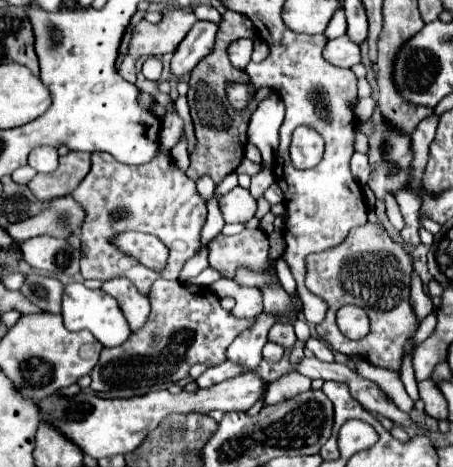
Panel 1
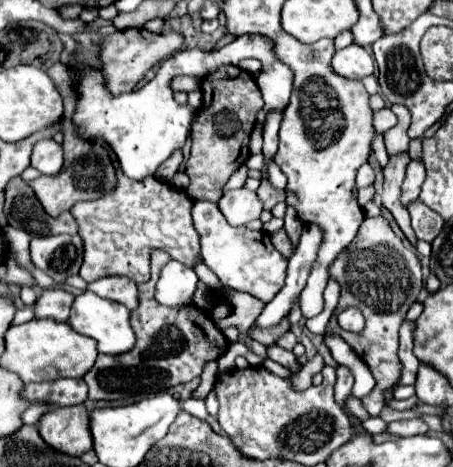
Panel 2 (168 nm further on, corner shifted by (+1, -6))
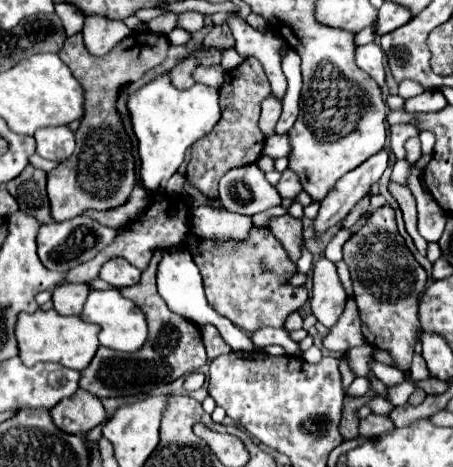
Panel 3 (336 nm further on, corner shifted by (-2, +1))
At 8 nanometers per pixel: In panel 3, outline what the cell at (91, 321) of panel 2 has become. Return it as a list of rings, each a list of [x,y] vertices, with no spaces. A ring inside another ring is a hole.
[[[109,288],[109,290],[91,290],[87,296],[87,302],[83,306],[81,312],[81,320],[89,322],[89,324],[97,324],[101,326],[99,332],[99,342],[111,350],[119,350],[119,352],[135,352],[139,350],[139,346],[143,346],[143,342],[147,340],[147,324],[145,324],[145,316],[143,312],[127,298],[121,296],[121,292],[117,288]]]

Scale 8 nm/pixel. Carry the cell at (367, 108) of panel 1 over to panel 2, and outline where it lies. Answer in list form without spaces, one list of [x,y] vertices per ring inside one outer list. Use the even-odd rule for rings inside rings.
[[[382,109],[382,111],[374,113],[374,127],[376,127],[378,133],[388,131],[388,129],[394,127],[396,123],[398,123],[398,119],[396,119],[396,115],[394,115],[390,109]]]

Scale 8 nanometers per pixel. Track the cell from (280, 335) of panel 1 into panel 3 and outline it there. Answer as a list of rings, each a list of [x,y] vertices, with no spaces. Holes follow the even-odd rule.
[[[253,228],[251,240],[247,240],[247,248],[243,248],[243,256],[231,256],[225,252],[215,252],[211,244],[199,242],[199,256],[195,258],[195,264],[201,270],[203,286],[207,300],[211,308],[229,318],[235,326],[239,326],[243,332],[255,332],[263,326],[271,328],[283,328],[285,318],[299,310],[307,302],[307,290],[305,288],[293,288],[287,284],[287,278],[295,274],[295,264],[287,260],[287,254],[283,252],[283,246],[271,236],[267,228]],[[267,260],[271,264],[271,272],[259,272],[259,262]]]

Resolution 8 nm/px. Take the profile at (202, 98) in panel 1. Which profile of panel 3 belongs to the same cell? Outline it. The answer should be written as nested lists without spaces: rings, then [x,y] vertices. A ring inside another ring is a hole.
[[[251,58],[239,64],[233,70],[225,72],[225,82],[219,88],[219,106],[221,106],[221,120],[215,128],[193,144],[191,160],[187,166],[187,180],[193,188],[197,188],[207,198],[217,198],[217,184],[223,174],[231,168],[251,164],[261,156],[261,148],[265,144],[263,134],[259,132],[257,120],[261,112],[261,102],[271,94],[269,80],[259,64],[259,60]]]

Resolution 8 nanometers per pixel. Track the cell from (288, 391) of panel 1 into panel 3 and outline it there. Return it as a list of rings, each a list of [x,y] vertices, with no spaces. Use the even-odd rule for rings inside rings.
[[[349,298],[339,322],[323,338],[323,348],[331,352],[347,352],[349,348],[359,344],[365,344],[361,334],[361,324],[359,324],[359,308],[355,300]]]

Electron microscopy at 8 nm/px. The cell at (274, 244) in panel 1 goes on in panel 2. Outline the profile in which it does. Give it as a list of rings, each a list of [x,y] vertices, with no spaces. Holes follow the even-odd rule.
[[[280,229],[280,231],[276,231],[274,235],[270,235],[270,239],[272,239],[272,245],[286,257],[286,259],[290,259],[292,257],[292,251],[296,249],[292,243],[290,243],[290,239],[288,239],[288,235],[286,235],[286,231],[284,229]]]

